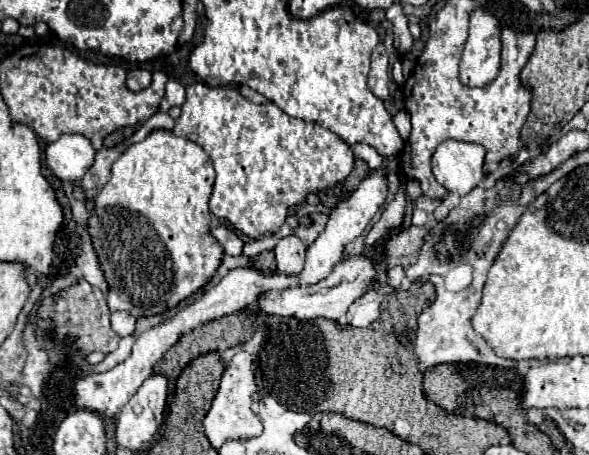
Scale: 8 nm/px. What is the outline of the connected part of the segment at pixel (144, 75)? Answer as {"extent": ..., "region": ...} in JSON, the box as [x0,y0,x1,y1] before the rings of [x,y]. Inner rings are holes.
{"extent":[126,68,152,92],"region":[[[144,68],[130,70],[130,72],[128,72],[128,78],[126,78],[126,86],[128,86],[130,90],[134,90],[134,92],[148,88],[150,82],[152,82],[152,72],[150,72],[150,70],[144,70]]]}

